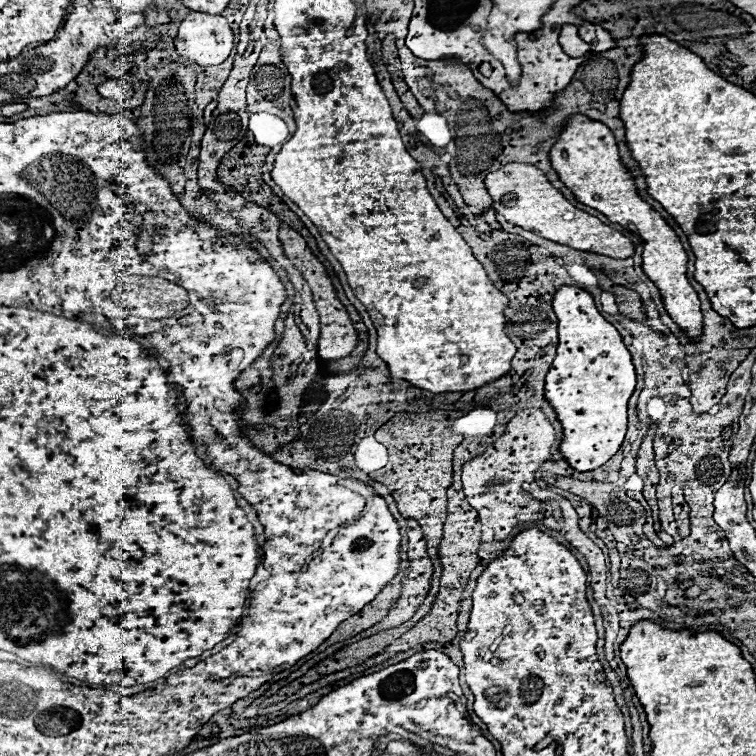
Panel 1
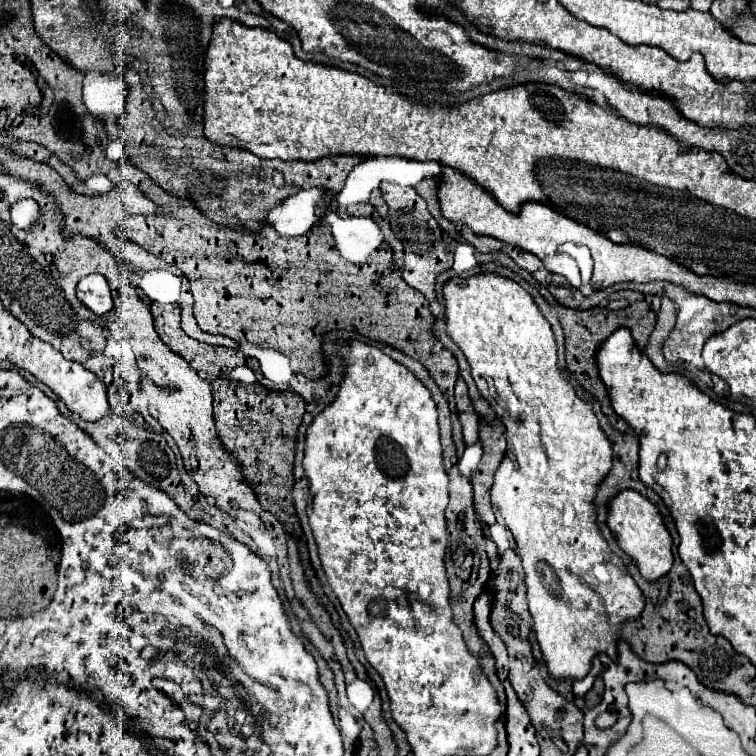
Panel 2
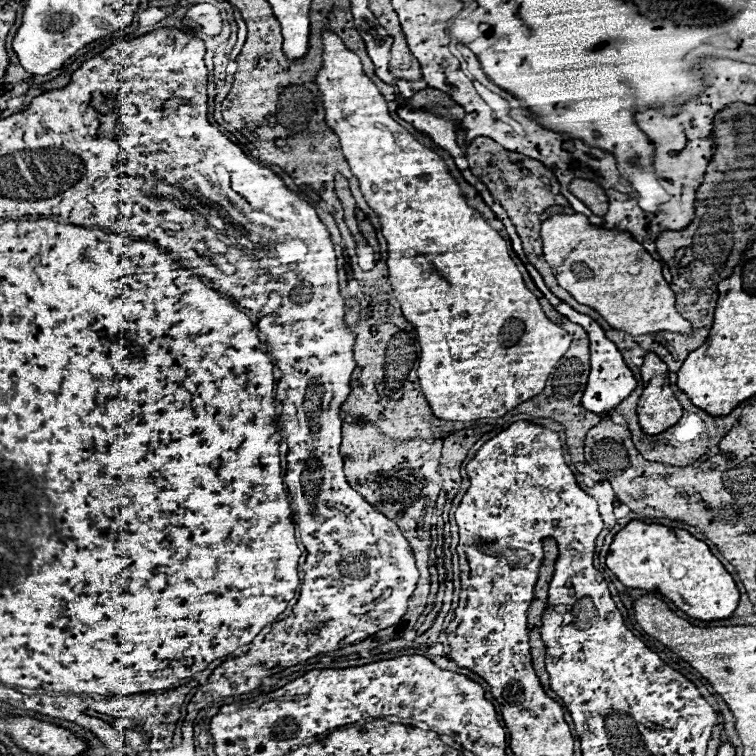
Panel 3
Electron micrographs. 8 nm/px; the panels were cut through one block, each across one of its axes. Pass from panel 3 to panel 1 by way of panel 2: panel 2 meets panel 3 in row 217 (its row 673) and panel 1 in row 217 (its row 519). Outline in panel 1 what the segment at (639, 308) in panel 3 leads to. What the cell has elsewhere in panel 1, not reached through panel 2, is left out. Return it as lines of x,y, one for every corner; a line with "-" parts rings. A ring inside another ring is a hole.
508,162
496,172
490,172
484,180
488,194
494,200
496,214
504,216
506,222
520,226
524,230
536,232
538,236
552,240
556,244
570,246
574,250
594,252
610,258
630,258
634,254
634,244
622,236
618,230
606,226
596,216
590,216
578,208
574,208
544,176
544,172
532,164

